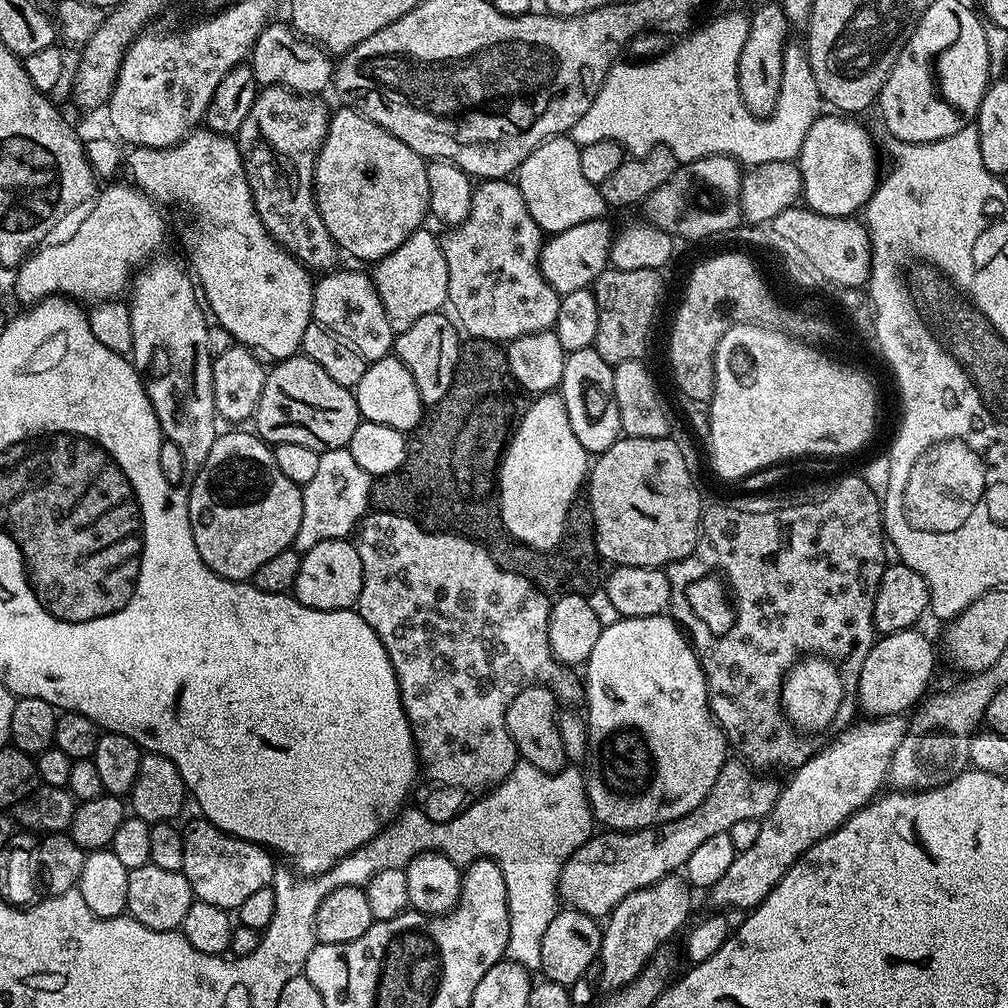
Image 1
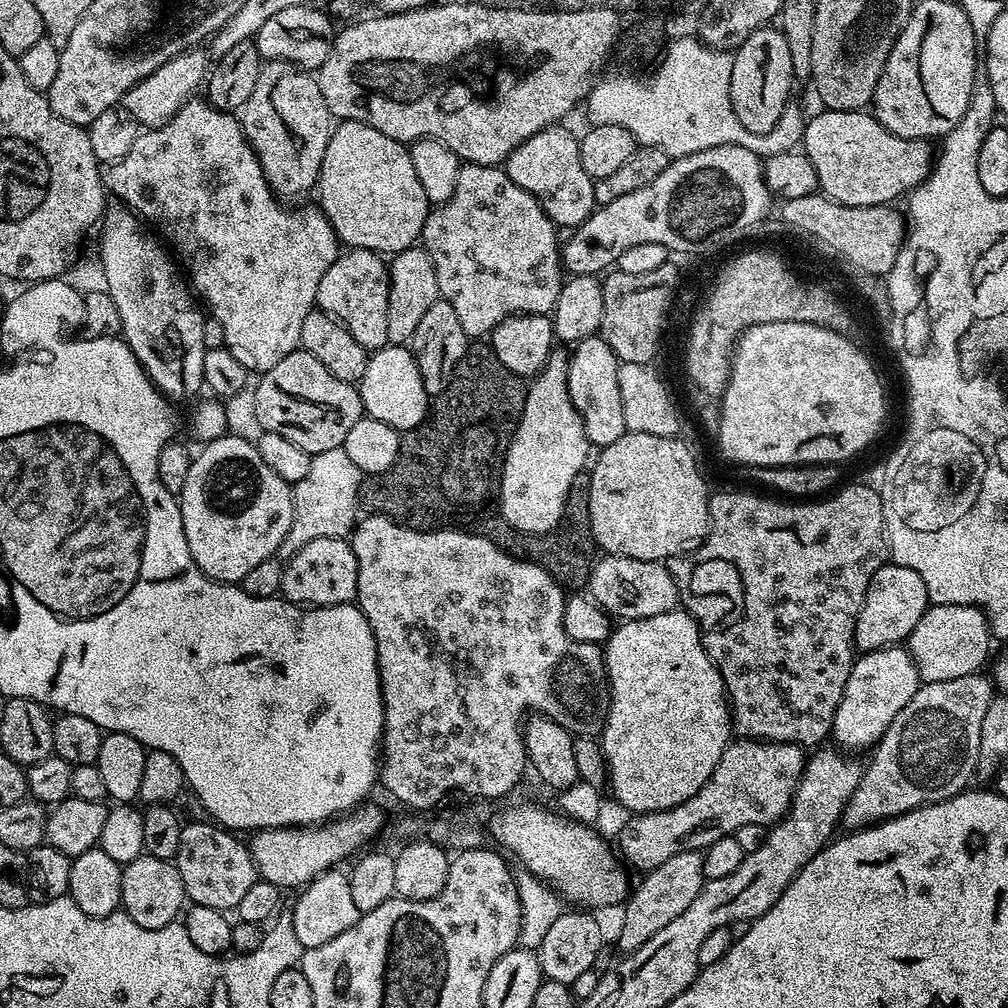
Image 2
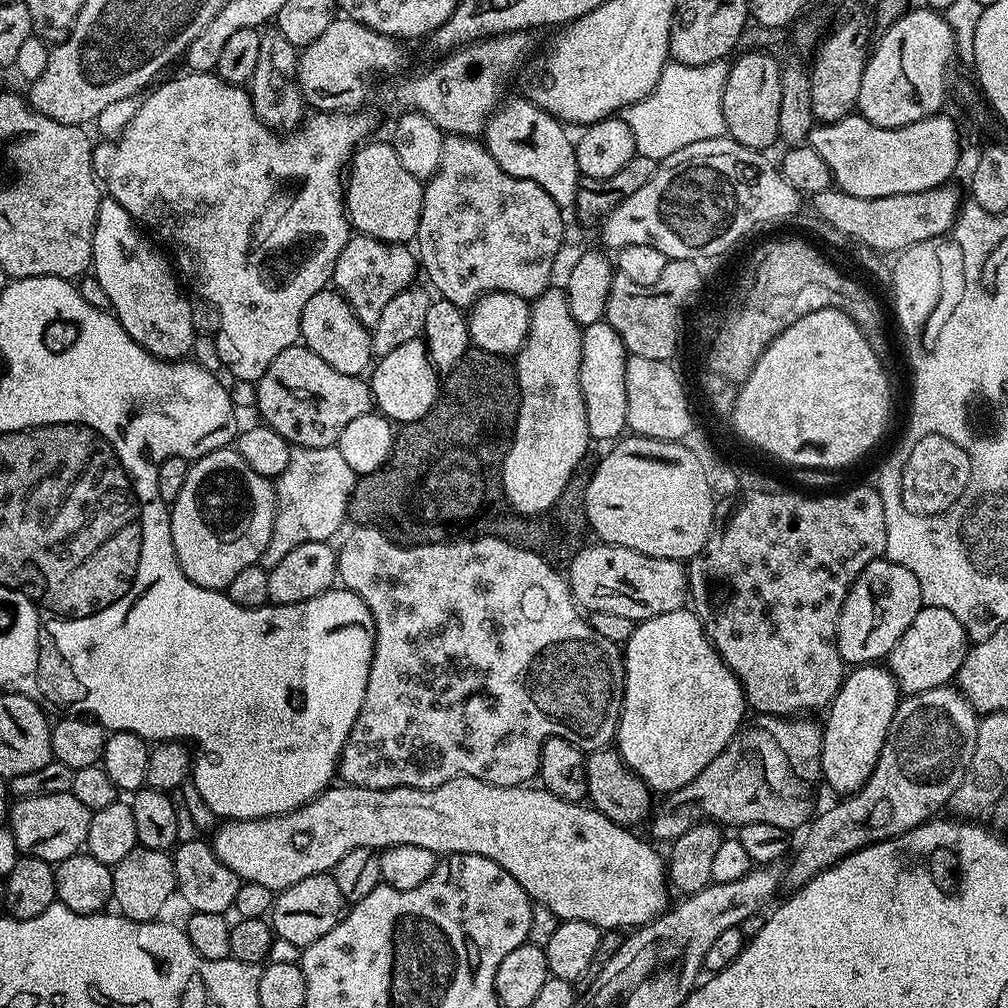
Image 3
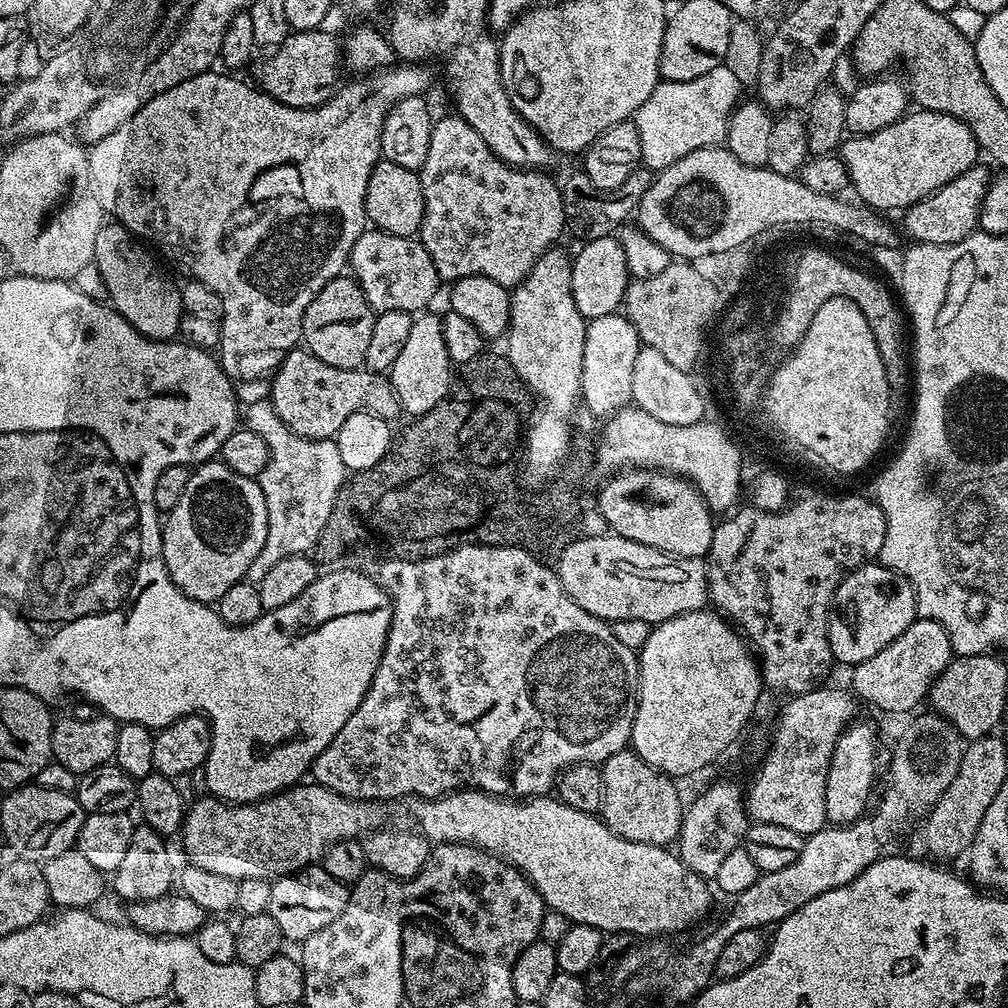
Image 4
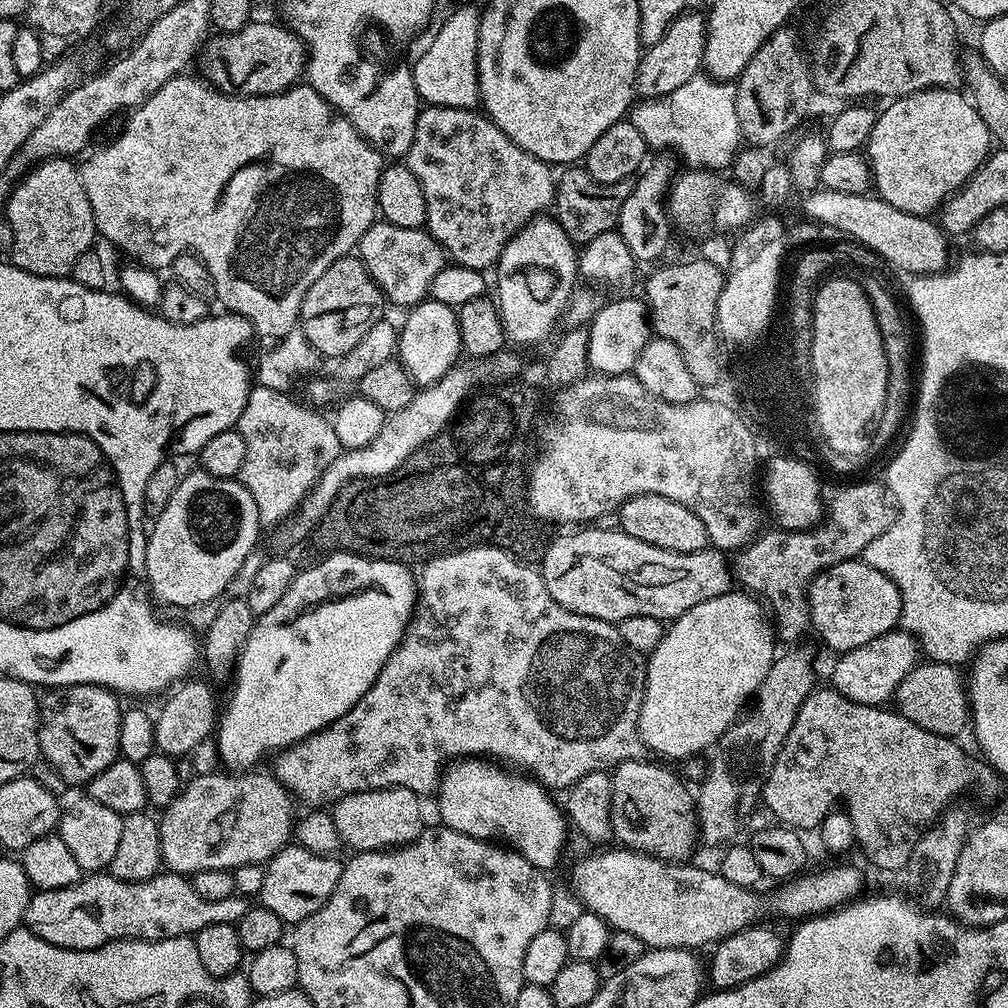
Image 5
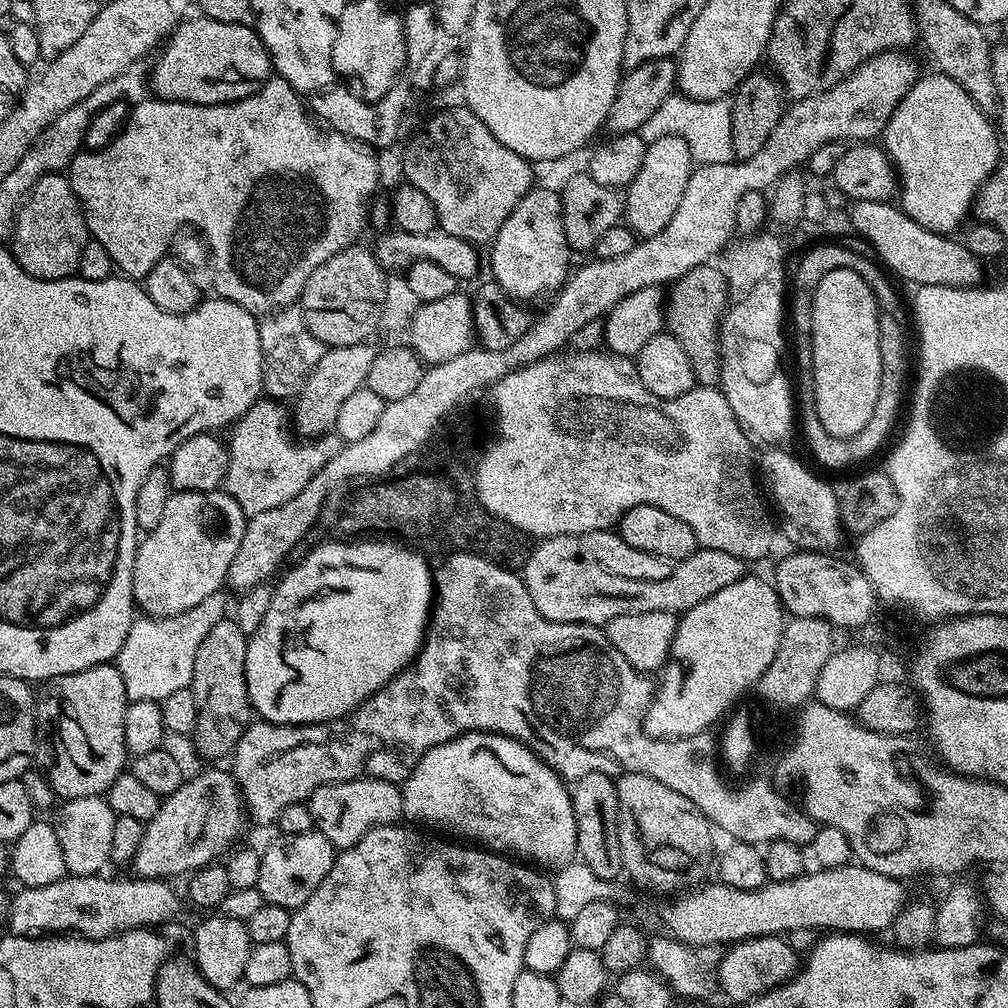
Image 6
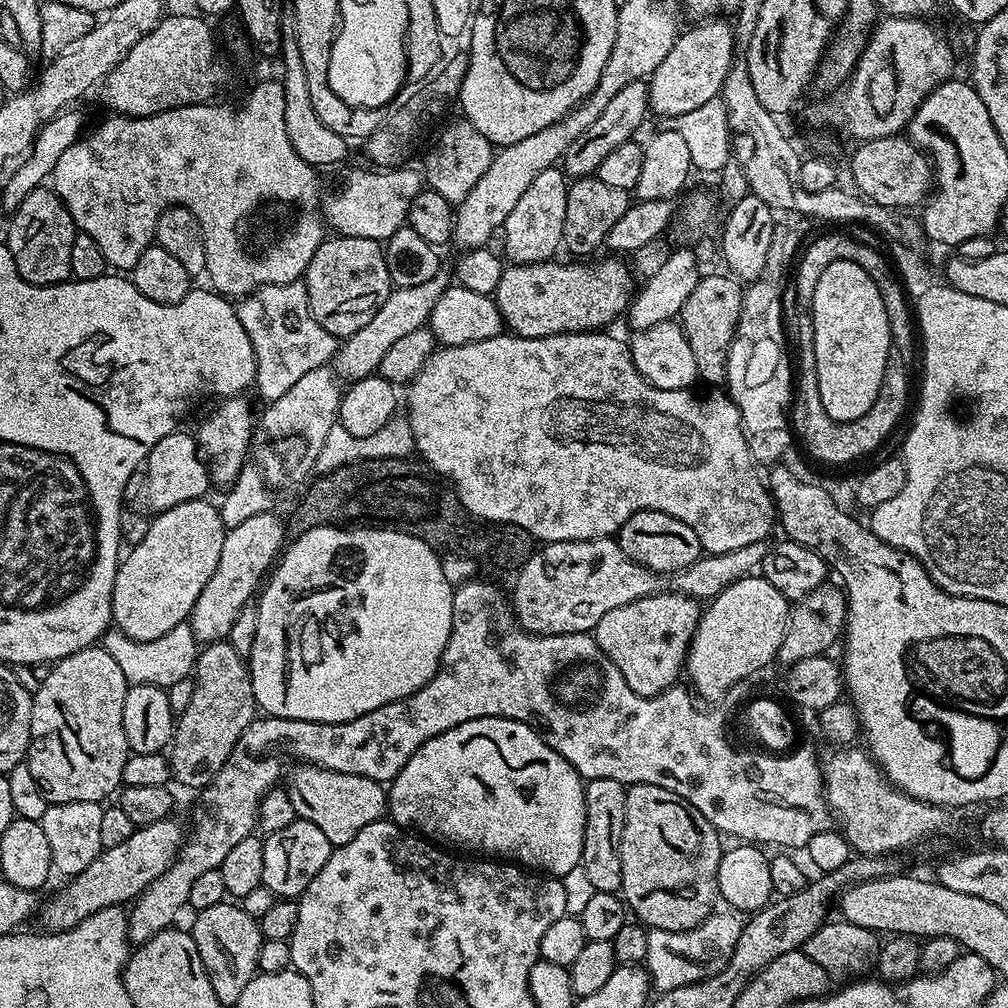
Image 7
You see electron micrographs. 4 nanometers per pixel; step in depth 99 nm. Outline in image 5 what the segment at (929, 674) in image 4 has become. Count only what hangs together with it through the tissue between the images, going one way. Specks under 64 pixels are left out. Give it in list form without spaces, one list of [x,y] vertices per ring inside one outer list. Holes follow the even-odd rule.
[[[893,630],[874,638],[874,642],[866,642],[866,646],[858,646],[858,650],[839,653],[840,661],[832,668],[830,684],[854,702],[884,706],[895,697],[902,680],[915,670],[921,656],[916,637],[903,630]]]

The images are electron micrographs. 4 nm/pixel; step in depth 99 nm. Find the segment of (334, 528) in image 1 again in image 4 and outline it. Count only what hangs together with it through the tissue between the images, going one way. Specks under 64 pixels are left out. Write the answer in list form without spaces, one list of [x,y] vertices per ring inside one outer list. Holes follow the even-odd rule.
[[[259,400],[247,405],[245,412],[248,413],[245,416],[243,413],[243,423],[250,430],[254,430],[254,434],[261,436],[268,447],[268,465],[261,470],[258,477],[260,489],[266,498],[266,514],[268,515],[266,542],[262,546],[262,550],[258,550],[258,558],[254,558],[254,562],[250,562],[250,570],[247,575],[247,579],[258,582],[262,578],[266,578],[270,566],[282,562],[282,558],[303,556],[315,549],[318,538],[330,518],[330,510],[334,510],[340,487],[344,485],[346,469],[342,457],[338,454],[335,439],[311,440],[294,434],[288,429],[286,422],[282,422],[282,418],[276,416],[274,406],[268,400]]]

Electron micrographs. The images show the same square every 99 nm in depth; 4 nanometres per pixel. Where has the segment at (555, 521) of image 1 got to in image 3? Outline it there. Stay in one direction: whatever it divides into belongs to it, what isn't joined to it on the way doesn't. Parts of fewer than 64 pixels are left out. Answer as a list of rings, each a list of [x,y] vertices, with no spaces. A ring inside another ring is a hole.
[[[550,286],[531,301],[528,337],[514,357],[520,409],[512,442],[504,455],[502,482],[509,505],[527,518],[539,517],[557,507],[556,499],[569,491],[568,483],[590,445],[586,406],[580,389],[584,333],[570,314],[565,289],[556,287]]]

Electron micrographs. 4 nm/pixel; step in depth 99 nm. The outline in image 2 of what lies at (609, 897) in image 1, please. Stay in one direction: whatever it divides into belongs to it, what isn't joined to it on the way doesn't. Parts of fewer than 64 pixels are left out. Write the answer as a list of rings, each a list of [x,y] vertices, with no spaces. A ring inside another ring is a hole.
[[[736,738],[718,758],[714,774],[706,778],[694,798],[686,798],[670,810],[642,812],[628,818],[620,828],[618,852],[629,869],[653,872],[666,858],[679,852],[709,848],[718,838],[735,834],[742,826],[771,826],[788,815],[792,795],[800,785],[806,752],[799,744],[774,744],[755,738]]]

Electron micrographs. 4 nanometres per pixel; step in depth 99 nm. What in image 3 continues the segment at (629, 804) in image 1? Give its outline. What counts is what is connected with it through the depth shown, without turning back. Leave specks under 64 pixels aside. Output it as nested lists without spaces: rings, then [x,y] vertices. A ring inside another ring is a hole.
[[[687,607],[639,621],[622,651],[624,701],[614,747],[630,771],[638,774],[653,793],[676,792],[694,782],[694,778],[698,778],[698,774],[702,774],[702,770],[706,770],[706,766],[722,754],[722,750],[740,731],[746,720],[744,691],[738,678],[708,640],[702,622]]]

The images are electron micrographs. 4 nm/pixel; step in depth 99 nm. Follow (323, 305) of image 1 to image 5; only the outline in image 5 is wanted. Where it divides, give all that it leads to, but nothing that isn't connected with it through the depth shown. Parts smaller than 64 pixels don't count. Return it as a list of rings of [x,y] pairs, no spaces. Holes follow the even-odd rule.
[[[377,222],[362,234],[358,255],[370,278],[380,288],[389,305],[401,304],[404,310],[419,304],[431,293],[432,279],[446,266],[444,248],[424,228],[403,228],[387,222]]]

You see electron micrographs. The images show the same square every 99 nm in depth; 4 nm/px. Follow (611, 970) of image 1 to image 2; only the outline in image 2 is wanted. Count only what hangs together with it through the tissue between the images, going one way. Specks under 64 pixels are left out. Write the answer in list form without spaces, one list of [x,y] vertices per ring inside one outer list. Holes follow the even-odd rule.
[[[699,851],[679,852],[674,858],[666,858],[662,866],[658,866],[653,872],[647,873],[640,885],[631,889],[630,895],[623,905],[624,921],[620,924],[620,948],[621,953],[627,954],[638,950],[642,942],[650,942],[662,926],[674,922],[694,898],[705,886],[704,878],[704,857]]]

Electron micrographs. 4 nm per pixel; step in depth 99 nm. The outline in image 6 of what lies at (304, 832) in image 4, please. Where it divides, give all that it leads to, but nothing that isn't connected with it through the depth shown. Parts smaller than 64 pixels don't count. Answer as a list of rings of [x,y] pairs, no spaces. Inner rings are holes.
[[[220,766],[209,768],[212,768],[209,772],[200,772],[197,776],[189,775],[184,784],[174,790],[174,794],[163,797],[158,814],[154,814],[154,818],[145,823],[142,842],[138,842],[138,850],[130,865],[131,871],[136,871],[133,873],[137,877],[145,880],[162,880],[173,878],[172,876],[187,877],[202,866],[219,861],[237,843],[235,840],[244,828],[244,820],[246,824],[246,805],[240,794],[240,785],[231,771],[224,769],[223,772]]]

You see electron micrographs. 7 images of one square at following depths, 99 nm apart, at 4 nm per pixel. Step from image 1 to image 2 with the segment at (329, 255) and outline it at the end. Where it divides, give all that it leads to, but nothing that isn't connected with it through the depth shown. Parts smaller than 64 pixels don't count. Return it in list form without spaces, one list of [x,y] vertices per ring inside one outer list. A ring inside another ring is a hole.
[[[285,60],[261,63],[258,82],[238,119],[248,145],[262,166],[266,182],[277,197],[292,200],[317,187],[334,117],[326,106],[326,98],[322,98],[315,75],[306,74],[305,69]]]

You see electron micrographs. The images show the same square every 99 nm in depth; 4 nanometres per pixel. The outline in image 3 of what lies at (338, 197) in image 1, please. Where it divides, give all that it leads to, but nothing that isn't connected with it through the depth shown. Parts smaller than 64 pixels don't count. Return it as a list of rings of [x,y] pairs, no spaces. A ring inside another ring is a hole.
[[[373,139],[371,142],[361,143],[352,153],[352,159],[346,169],[346,183],[344,184],[344,211],[348,213],[349,225],[359,235],[369,236],[387,244],[407,245],[415,241],[418,222],[422,218],[424,205],[424,184],[398,159],[391,143]]]

